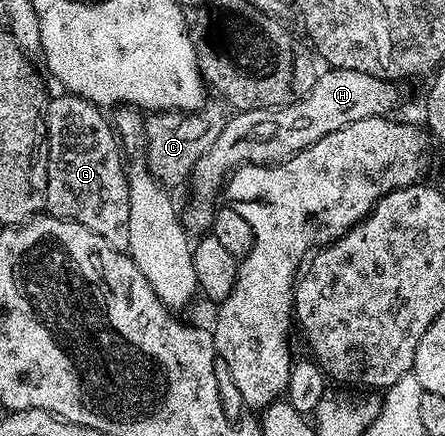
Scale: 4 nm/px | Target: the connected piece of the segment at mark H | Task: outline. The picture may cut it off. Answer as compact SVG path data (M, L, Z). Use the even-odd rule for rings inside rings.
M325 69L320 72L307 97L295 101L286 107L264 107L263 109L251 109L250 111L239 111L230 114L225 121L223 133L219 133L219 138L215 140L215 145L199 157L191 176L193 183L193 204L189 208L184 208L183 222L190 232L205 233L210 230L213 222L215 202L213 198L222 194L227 176L236 171L239 167L244 167L247 163L281 163L284 159L290 159L295 153L315 145L327 133L335 133L355 121L363 121L367 117L376 115L388 116L397 107L397 87L396 82L388 79L380 79L371 73L359 73L355 69Z

